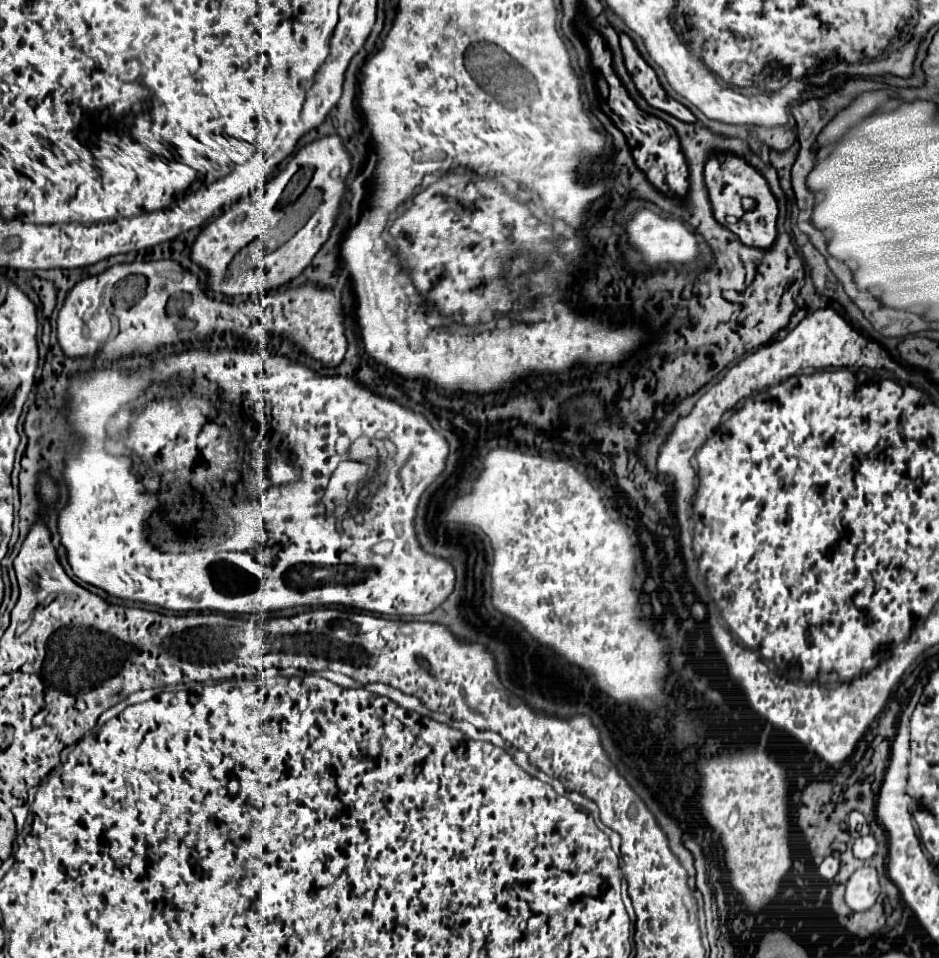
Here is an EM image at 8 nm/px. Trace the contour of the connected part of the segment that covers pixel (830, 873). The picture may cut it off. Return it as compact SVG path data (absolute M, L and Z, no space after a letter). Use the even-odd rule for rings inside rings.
M827 857L827 859L819 865L819 875L821 875L823 879L833 879L833 877L837 875L837 871L839 871L839 859L835 859L835 857Z

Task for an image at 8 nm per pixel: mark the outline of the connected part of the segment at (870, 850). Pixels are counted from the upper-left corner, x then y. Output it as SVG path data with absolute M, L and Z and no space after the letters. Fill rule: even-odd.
M865 835L865 837L859 837L853 845L853 853L857 859L871 859L875 855L875 849L877 849L877 841L873 835Z

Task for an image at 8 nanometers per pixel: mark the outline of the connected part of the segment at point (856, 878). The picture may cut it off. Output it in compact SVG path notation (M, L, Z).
M863 865L847 881L845 903L853 911L867 911L875 905L879 893L881 893L881 885L877 877L877 869L871 865Z

